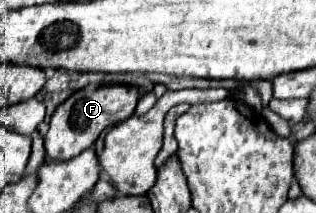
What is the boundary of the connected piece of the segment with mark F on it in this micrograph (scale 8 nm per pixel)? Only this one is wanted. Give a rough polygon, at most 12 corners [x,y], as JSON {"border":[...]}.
{"border":[[89,85],[51,117],[45,151],[69,161],[135,113],[133,85]]}

